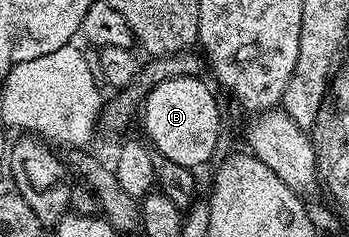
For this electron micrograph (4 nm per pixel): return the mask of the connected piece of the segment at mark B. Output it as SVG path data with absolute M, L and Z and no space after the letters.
M175 76L156 84L144 97L141 110L141 120L143 116L145 130L154 144L152 147L169 158L171 162L192 170L199 169L199 166L210 160L217 148L221 134L221 116L217 100L202 80L196 76Z

